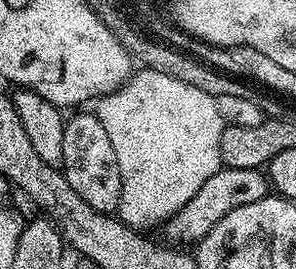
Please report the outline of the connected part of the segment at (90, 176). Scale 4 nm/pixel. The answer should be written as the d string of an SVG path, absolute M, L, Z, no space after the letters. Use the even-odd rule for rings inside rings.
M89 110L74 111L65 121L63 162L60 169L67 182L71 182L71 190L75 190L79 198L91 202L93 208L112 213L121 197L119 162L115 162L115 150L111 147L107 130L103 130L103 122L99 122L99 118L92 111L85 111Z

